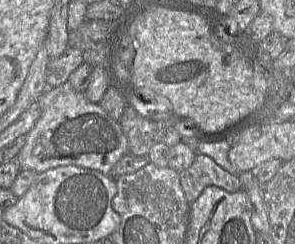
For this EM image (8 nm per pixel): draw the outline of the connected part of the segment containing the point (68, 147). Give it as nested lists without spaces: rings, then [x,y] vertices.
[[[68,82],[54,88],[47,88],[37,102],[41,109],[40,117],[26,134],[25,145],[17,155],[21,171],[32,170],[40,174],[55,167],[72,165],[110,175],[116,163],[128,154],[128,140],[120,122],[111,118],[99,103],[90,102],[84,92],[74,90]]]

